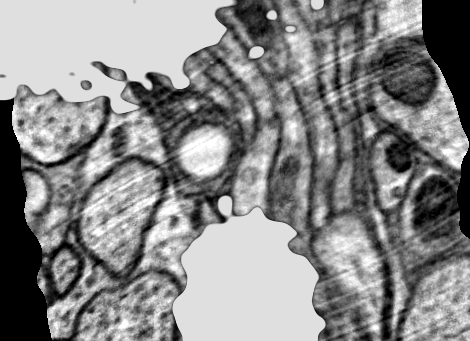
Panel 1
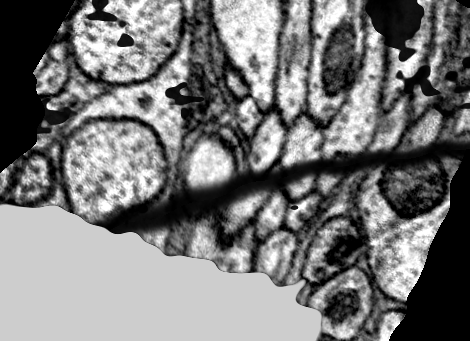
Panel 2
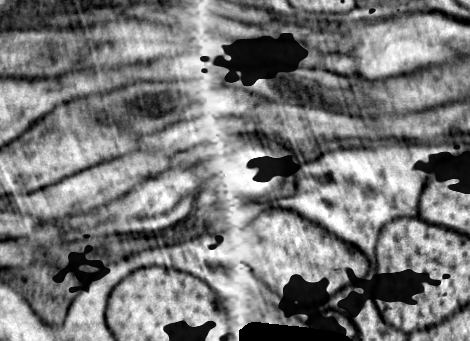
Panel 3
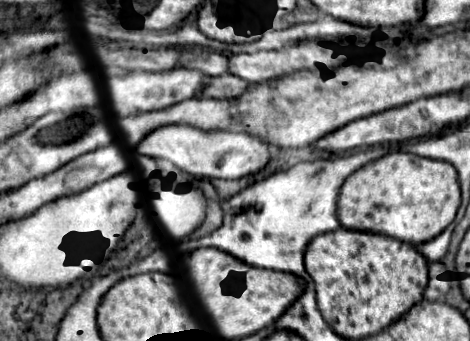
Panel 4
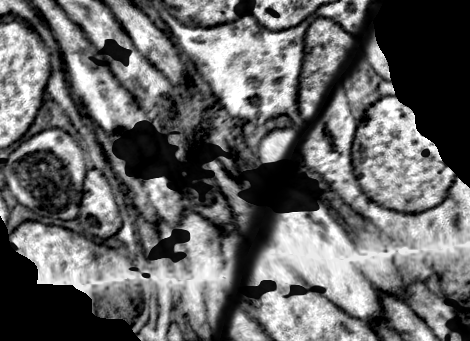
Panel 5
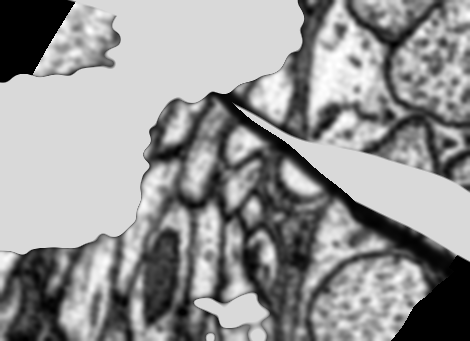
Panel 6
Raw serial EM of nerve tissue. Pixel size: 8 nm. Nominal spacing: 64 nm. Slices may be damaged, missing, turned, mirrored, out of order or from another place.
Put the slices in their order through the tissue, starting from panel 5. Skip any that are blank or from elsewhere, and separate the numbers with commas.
5, 3, 1, 6, 2, 4

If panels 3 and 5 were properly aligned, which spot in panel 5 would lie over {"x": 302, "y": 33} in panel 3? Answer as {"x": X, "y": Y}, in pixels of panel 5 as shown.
{"x": 142, "y": 201}

